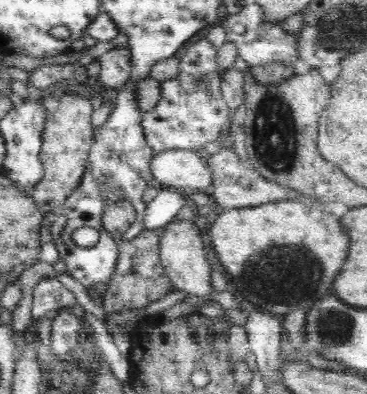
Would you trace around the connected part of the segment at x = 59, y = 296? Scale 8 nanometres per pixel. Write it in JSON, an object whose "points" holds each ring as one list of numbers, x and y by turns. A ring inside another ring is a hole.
{"points":[[56,277,43,278,33,290,33,318,51,314,68,307,81,307,77,297]]}

